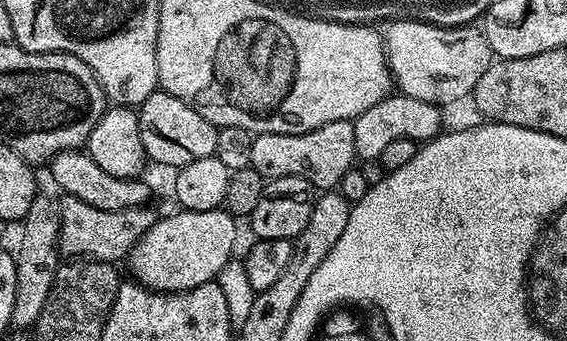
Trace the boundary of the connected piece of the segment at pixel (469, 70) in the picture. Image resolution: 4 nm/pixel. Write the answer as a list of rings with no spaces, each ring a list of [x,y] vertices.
[[[406,21],[401,24],[402,27],[392,27],[383,35],[385,55],[392,58],[397,73],[396,90],[407,97],[419,97],[419,101],[438,105],[468,100],[479,77],[487,73],[490,64],[487,57],[495,57],[484,34],[473,25],[441,27],[428,23],[426,27],[413,27],[413,23]]]

